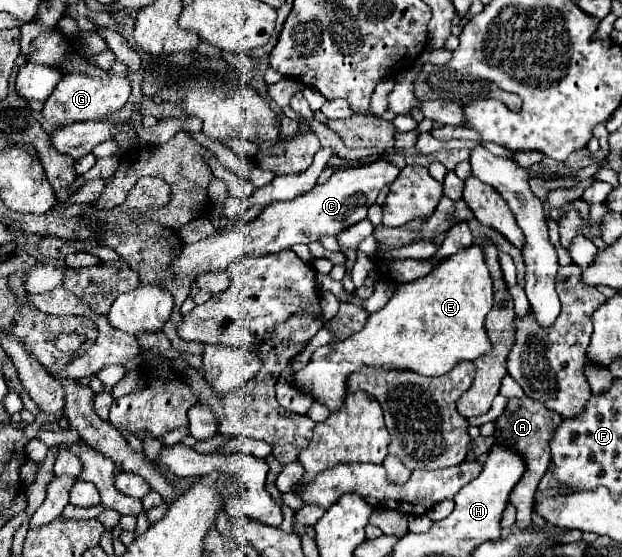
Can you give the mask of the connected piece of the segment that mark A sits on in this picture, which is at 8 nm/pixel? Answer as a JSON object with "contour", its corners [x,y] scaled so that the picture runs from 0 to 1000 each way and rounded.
{"contour":[[[823,715],[817,718],[814,740],[810,747],[804,747],[797,754],[801,776],[797,776],[797,797],[810,797],[820,804],[830,804],[842,826],[846,826],[846,851],[839,855],[839,862],[830,869],[830,876],[820,887],[820,901],[830,908],[833,923],[830,923],[830,944],[836,952],[849,952],[859,948],[855,941],[855,908],[859,908],[859,887],[865,880],[865,869],[871,862],[871,855],[878,851],[881,837],[884,837],[884,804],[881,804],[881,790],[887,790],[887,776],[894,776],[894,768],[900,765],[900,747],[887,736],[881,736],[875,725],[855,718],[855,715]]]}

